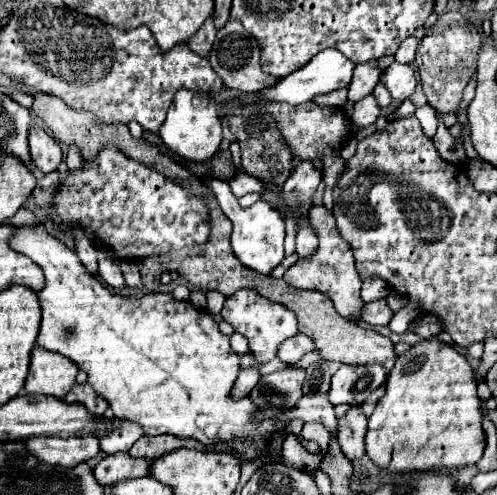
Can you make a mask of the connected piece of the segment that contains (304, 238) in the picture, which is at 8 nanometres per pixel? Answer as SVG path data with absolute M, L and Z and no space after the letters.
M301 224L297 230L297 254L299 256L309 256L317 248L317 236L313 236L313 228L309 224Z

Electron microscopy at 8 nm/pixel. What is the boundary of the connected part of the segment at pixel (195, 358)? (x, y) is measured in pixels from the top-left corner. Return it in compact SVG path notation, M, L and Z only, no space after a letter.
M43 226L35 230L19 228L11 246L29 256L45 274L45 288L39 292L43 318L37 344L69 358L79 370L87 372L91 386L105 396L115 416L141 424L145 434L175 434L181 438L197 438L203 444L223 440L233 446L233 452L247 458L257 456L259 448L269 442L273 432L285 430L283 424L275 424L271 418L259 416L259 422L255 422L253 414L257 408L253 408L249 398L239 402L229 400L231 386L239 374L239 356L233 352L229 336L219 332L209 312L197 310L189 300L175 300L171 294L163 292L145 296L121 296L111 292L109 286L85 270L73 248L67 248Z

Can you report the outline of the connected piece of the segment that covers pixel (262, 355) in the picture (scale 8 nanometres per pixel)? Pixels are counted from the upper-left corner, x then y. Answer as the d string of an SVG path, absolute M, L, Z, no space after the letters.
M241 288L233 296L225 300L225 306L221 310L221 318L233 326L235 332L243 334L249 340L251 354L255 356L257 362L269 362L277 356L277 350L283 340L295 336L299 332L297 328L297 316L293 310L289 310L283 304L275 304L255 292L253 288Z

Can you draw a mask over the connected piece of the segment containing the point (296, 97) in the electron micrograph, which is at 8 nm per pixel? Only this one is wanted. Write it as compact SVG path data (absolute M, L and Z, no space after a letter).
M323 50L309 64L305 64L303 68L295 70L293 74L289 74L285 78L279 78L277 84L261 90L257 98L265 100L265 102L285 102L285 104L291 104L291 106L301 106L301 104L307 104L307 102L315 100L315 96L329 94L337 88L345 88L351 82L353 68L355 68L355 64L349 58L341 56L341 52Z

